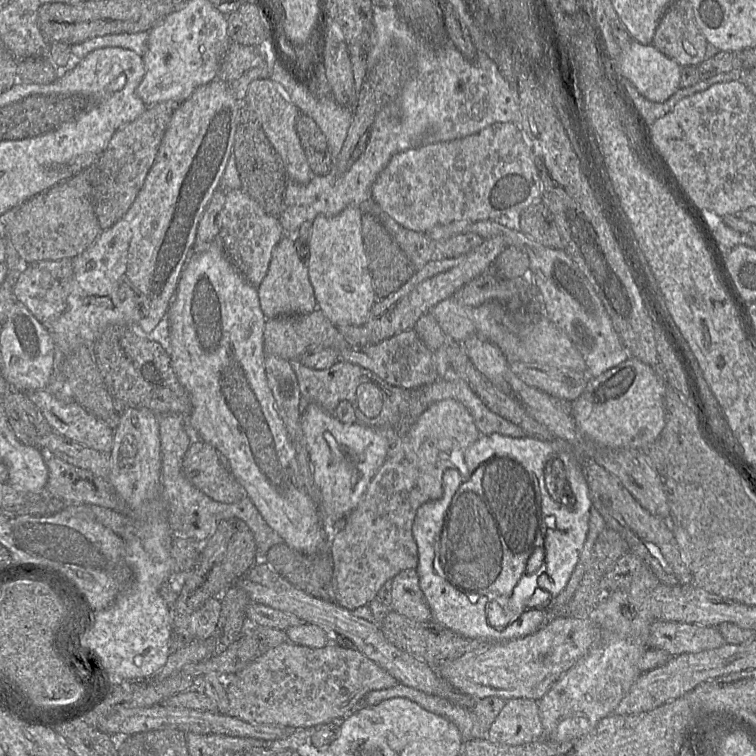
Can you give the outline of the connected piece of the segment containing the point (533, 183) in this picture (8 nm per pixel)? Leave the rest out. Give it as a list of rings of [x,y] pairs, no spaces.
[[[495,123],[478,133],[446,142],[423,145],[395,154],[381,171],[371,188],[371,199],[398,224],[416,232],[426,233],[436,225],[448,224],[454,221],[484,221],[495,220],[508,212],[522,212],[535,202],[541,201],[541,179],[532,158],[529,139],[517,123]]]

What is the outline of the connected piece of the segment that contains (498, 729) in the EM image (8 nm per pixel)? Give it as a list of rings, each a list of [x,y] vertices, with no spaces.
[[[514,698],[507,700],[486,738],[495,743],[522,745],[543,736],[544,729],[537,701]]]

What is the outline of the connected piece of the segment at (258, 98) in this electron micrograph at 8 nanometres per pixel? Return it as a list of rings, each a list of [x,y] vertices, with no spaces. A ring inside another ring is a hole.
[[[270,78],[256,79],[250,83],[243,103],[255,112],[268,140],[284,163],[288,179],[300,184],[308,183],[314,174],[296,130],[299,110],[283,93],[282,86]]]

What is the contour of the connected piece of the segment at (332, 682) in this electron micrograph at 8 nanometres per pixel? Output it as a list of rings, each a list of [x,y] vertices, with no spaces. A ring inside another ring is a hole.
[[[284,642],[233,676],[223,678],[228,698],[228,709],[224,715],[251,724],[273,724],[294,729],[340,722],[369,692],[398,684],[393,676],[355,648],[336,643],[311,648]]]

